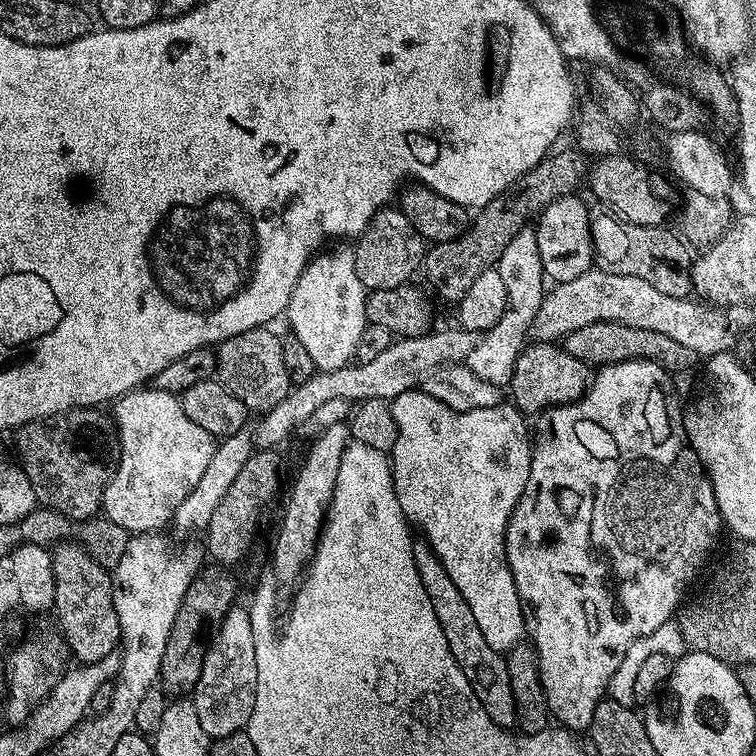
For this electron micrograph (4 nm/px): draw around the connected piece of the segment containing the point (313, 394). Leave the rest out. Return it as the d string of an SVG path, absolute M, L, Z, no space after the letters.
M459 326L444 328L441 332L436 331L429 330L423 336L405 336L403 338L393 339L391 341L393 344L386 345L377 356L370 357L365 364L358 365L359 363L357 363L355 366L330 370L329 372L318 370L313 376L306 378L306 382L293 384L288 389L286 398L282 398L282 402L278 402L278 406L274 406L269 412L265 412L259 417L260 422L252 428L253 445L260 450L275 449L277 447L275 444L282 443L291 434L296 424L302 423L303 420L305 422L309 421L318 406L324 406L330 398L342 398L343 400L351 400L353 402L359 402L361 400L387 400L391 402L403 392L413 391L423 381L424 377L436 368L441 368L444 364L465 363L470 350L474 350L474 346L478 346L481 338L481 333L471 332Z

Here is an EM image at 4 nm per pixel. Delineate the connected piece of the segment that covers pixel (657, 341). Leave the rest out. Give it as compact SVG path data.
M594 322L590 326L582 326L563 337L562 346L574 358L589 366L617 364L627 360L649 360L660 364L670 374L677 374L676 372L684 372L698 363L696 353L686 350L682 342L674 342L666 338L666 334L654 334L654 330L626 326L622 322Z

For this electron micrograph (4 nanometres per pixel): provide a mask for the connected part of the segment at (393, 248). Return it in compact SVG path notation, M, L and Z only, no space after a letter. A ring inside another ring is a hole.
M385 206L376 211L364 233L355 241L354 251L354 270L365 290L394 290L394 286L409 283L413 279L412 275L421 271L426 242L418 230L410 226L410 218L406 218L399 207Z

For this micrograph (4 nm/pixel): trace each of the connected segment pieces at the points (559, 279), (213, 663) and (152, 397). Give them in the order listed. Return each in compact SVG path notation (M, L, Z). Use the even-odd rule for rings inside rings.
M573 194L551 200L534 224L538 242L538 258L542 258L544 275L556 284L570 282L586 274L594 264L592 216L587 206L578 197L579 195Z
M244 606L229 608L226 618L215 629L202 662L202 674L196 683L191 702L198 710L198 722L209 738L245 731L254 710L258 661L254 658L254 626ZM216 636L216 637L215 637Z
M141 386L134 392L127 392L115 401L111 419L114 421L114 436L120 439L120 461L109 475L104 488L102 512L110 522L122 526L129 534L152 534L164 523L173 519L182 500L198 484L203 471L215 453L217 441L202 426L190 422L182 410L179 399L173 393L164 392L155 386Z

